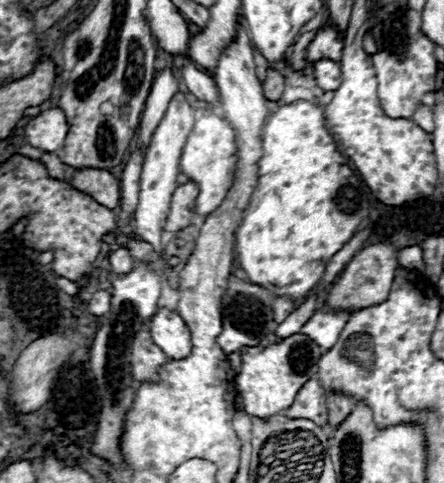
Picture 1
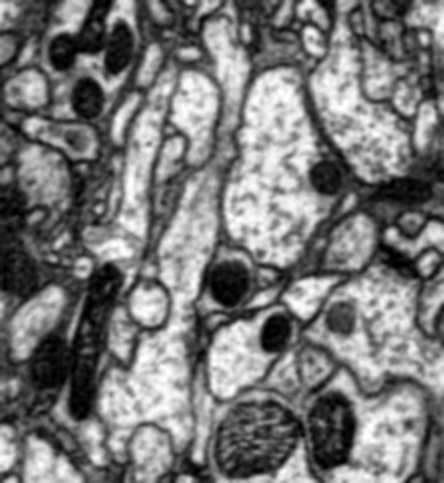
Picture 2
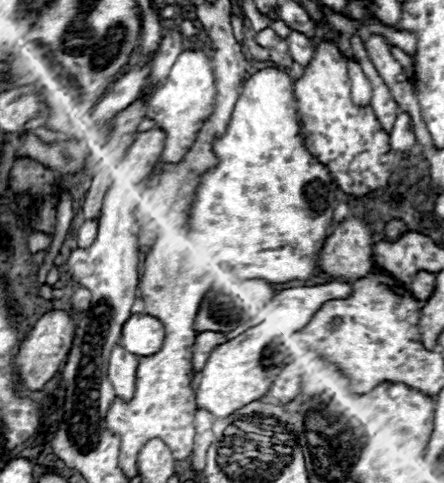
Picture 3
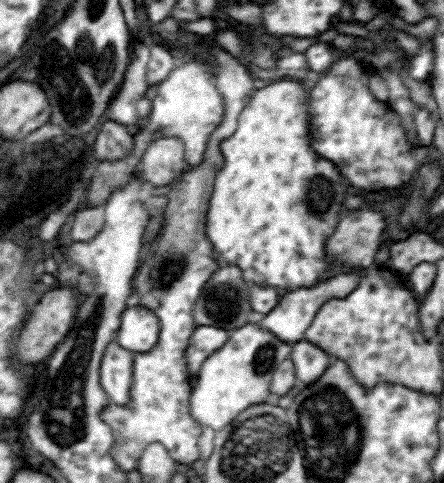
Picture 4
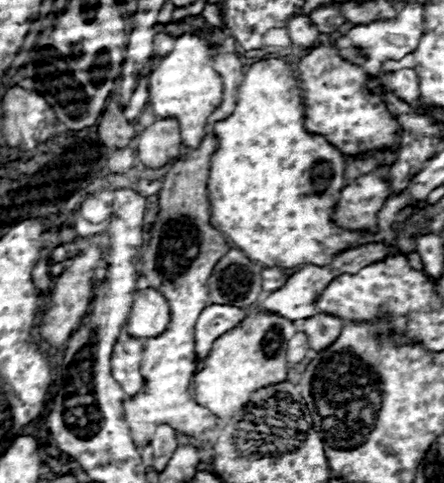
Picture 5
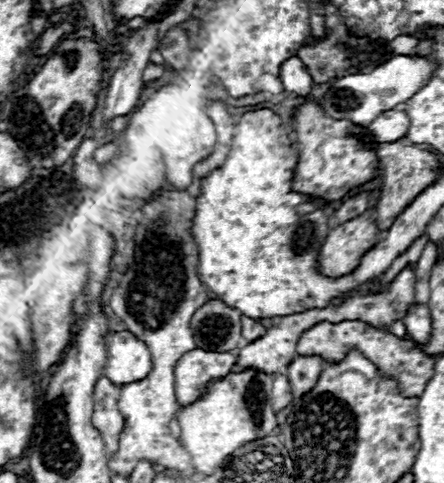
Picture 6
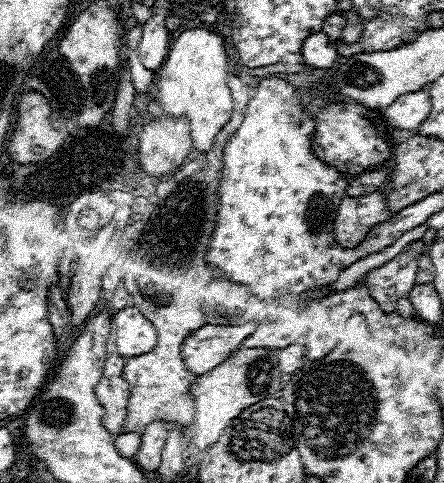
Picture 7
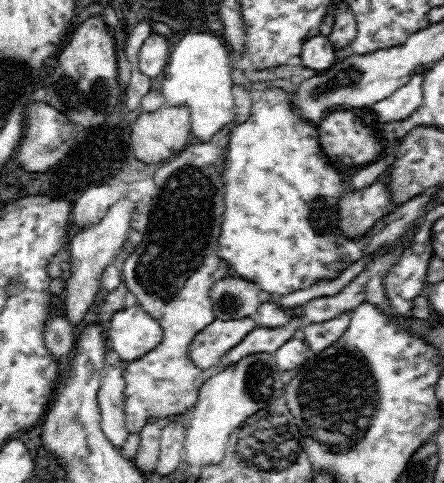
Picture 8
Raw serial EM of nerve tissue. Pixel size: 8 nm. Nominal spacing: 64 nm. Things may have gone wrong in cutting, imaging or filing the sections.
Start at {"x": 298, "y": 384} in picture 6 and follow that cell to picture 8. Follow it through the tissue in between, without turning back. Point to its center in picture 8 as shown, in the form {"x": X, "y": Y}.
{"x": 318, "y": 337}

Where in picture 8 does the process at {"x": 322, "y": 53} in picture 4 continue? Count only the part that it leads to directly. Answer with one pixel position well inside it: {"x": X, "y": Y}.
{"x": 317, "y": 54}

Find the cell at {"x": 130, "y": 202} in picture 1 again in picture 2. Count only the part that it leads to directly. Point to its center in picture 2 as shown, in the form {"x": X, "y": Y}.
{"x": 120, "y": 121}

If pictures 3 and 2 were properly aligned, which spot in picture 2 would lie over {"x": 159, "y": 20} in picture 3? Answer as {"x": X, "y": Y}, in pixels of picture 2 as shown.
{"x": 158, "y": 32}

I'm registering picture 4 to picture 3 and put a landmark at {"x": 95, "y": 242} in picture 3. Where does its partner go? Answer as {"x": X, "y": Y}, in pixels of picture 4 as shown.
{"x": 98, "y": 232}

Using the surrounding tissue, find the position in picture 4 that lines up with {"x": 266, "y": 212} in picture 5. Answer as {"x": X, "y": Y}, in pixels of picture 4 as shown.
{"x": 260, "y": 231}

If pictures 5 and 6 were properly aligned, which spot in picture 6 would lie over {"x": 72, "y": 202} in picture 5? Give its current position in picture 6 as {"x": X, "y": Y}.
{"x": 37, "y": 245}

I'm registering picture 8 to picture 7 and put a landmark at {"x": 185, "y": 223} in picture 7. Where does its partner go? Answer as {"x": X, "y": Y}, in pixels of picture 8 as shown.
{"x": 190, "y": 215}

